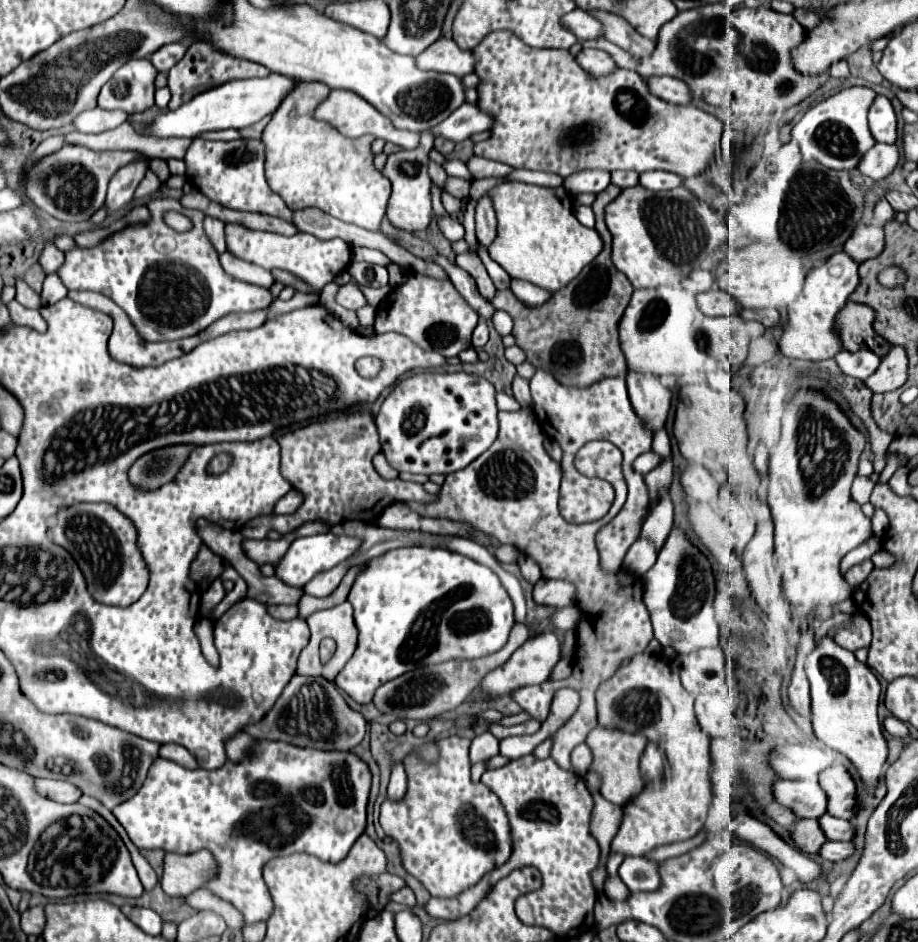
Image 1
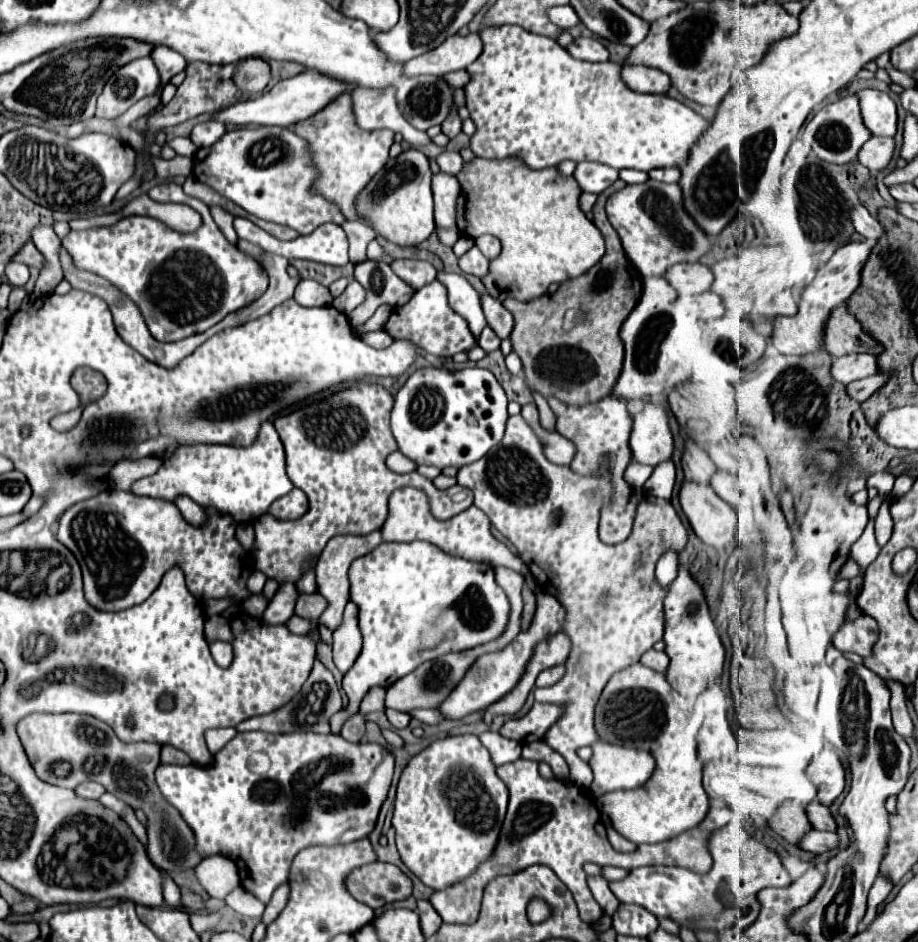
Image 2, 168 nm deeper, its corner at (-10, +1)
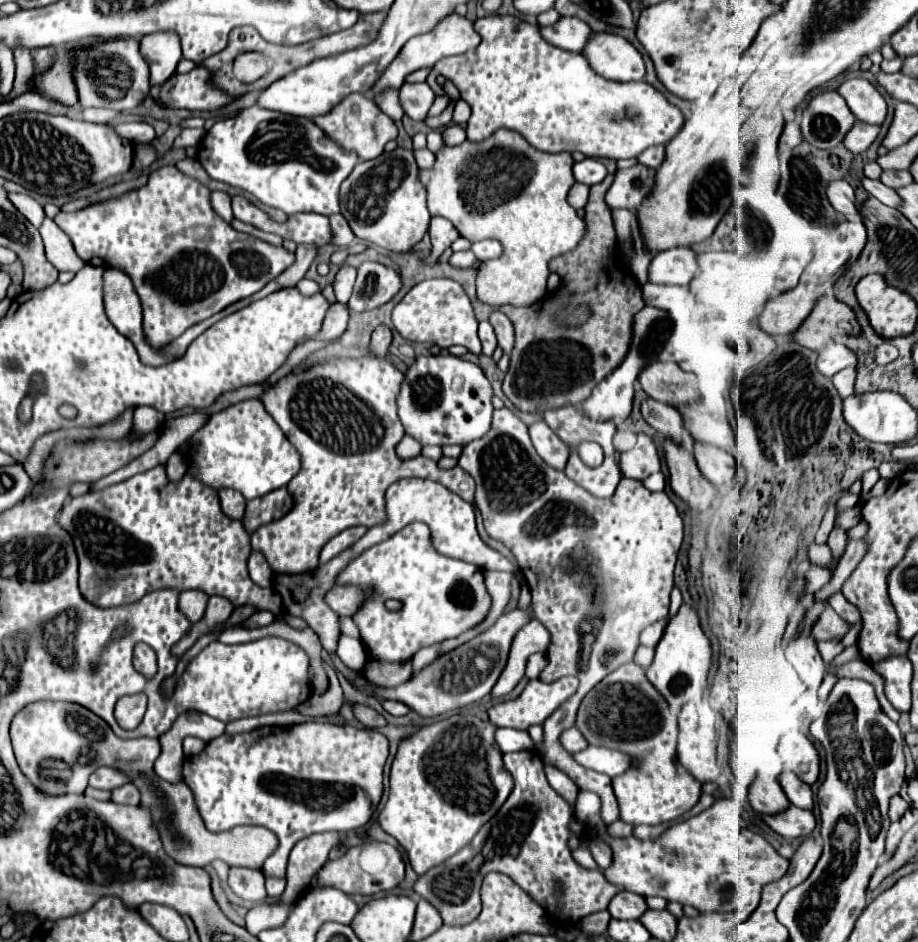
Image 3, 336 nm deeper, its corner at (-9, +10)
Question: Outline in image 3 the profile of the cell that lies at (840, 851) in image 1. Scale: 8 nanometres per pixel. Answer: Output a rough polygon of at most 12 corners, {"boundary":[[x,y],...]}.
{"boundary":[[790,805],[764,823],[786,839],[808,837],[816,827],[810,811]]}

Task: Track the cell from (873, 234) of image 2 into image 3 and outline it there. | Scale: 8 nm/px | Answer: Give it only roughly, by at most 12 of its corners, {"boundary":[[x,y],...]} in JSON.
{"boundary":[[844,179],[830,181],[826,197],[848,219],[858,217],[854,189]]}

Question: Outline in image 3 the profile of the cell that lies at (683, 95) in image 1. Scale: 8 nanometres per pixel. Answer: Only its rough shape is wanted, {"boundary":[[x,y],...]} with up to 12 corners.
{"boundary":[[592,33],[582,55],[600,77],[642,81],[636,47],[614,33]]}

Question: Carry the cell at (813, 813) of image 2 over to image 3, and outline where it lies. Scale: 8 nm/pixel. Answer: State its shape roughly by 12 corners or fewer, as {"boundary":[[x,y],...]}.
{"boundary":[[780,773],[778,781],[792,805],[812,809],[810,785],[794,773]]}

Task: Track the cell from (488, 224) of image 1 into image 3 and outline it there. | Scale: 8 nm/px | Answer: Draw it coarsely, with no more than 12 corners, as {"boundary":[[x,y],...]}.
{"boundary":[[478,241],[472,253],[480,261],[496,259],[502,255],[498,241]]}

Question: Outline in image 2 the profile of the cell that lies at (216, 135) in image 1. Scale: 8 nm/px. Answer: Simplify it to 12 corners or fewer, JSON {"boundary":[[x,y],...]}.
{"boundary":[[203,122],[193,128],[197,146],[213,146],[225,132],[221,122]]}

